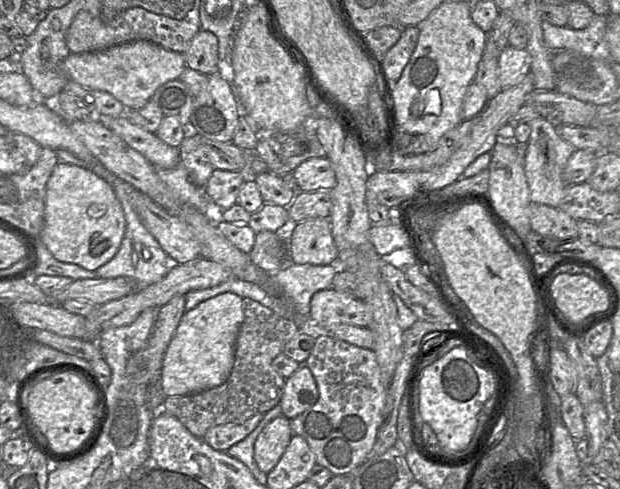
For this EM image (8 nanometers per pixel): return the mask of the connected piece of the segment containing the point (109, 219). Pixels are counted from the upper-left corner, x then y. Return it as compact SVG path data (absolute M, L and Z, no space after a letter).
M59 161L55 165L46 184L44 226L40 239L57 260L96 271L119 250L125 227L124 211L110 183L92 170L75 164Z

